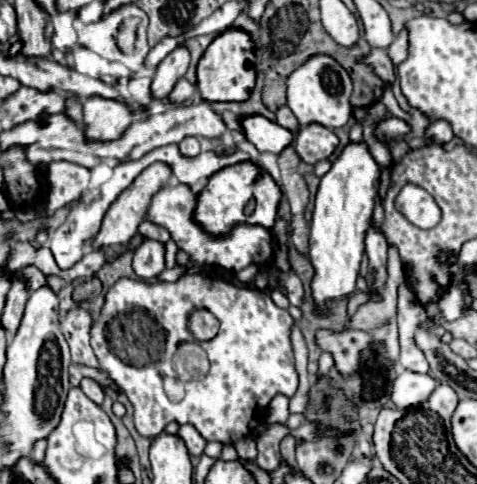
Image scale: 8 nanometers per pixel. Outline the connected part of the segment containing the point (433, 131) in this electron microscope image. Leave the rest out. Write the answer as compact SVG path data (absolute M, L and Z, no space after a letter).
M438 120L431 123L425 131L426 139L432 140L434 144L442 145L454 137L452 129L446 120Z

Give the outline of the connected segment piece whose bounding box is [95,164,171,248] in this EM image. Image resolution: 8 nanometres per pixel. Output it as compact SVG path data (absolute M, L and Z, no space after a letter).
M151 164L151 166L147 166L135 178L135 182L127 190L123 190L123 194L107 210L107 214L103 218L103 224L101 224L101 230L99 230L97 238L95 238L95 248L107 248L111 244L127 244L137 234L139 224L145 220L147 208L151 204L151 196L155 196L155 192L159 192L163 182L169 180L169 178L171 178L171 168L167 168L167 164Z

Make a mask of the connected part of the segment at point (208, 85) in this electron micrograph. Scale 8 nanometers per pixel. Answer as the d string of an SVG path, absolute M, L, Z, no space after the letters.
M225 28L205 50L197 66L197 88L209 102L243 102L255 86L255 42L241 28Z

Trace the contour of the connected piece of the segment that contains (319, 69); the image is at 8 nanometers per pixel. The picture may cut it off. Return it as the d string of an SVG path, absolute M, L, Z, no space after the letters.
M315 54L305 64L301 64L287 80L287 106L293 110L301 126L311 122L323 124L327 128L341 128L353 114L353 106L349 102L353 84L349 72L331 56Z

